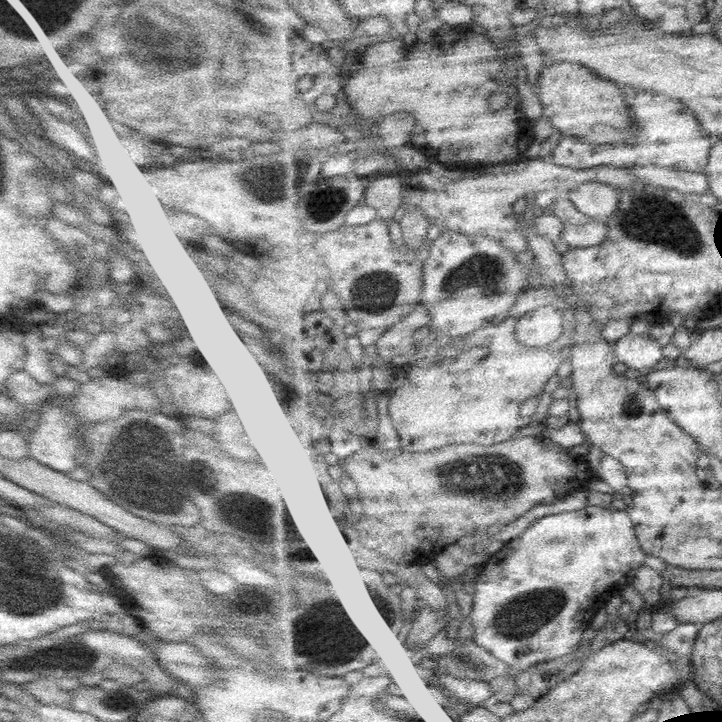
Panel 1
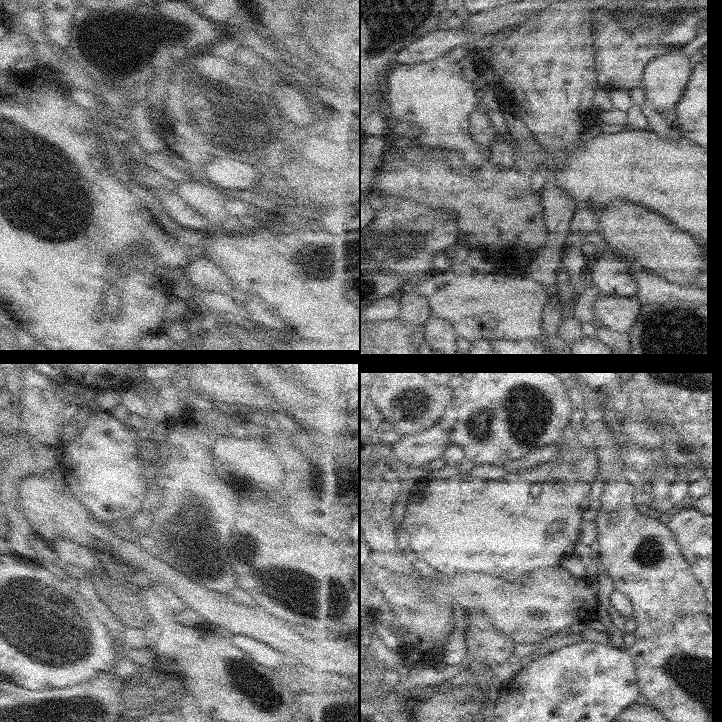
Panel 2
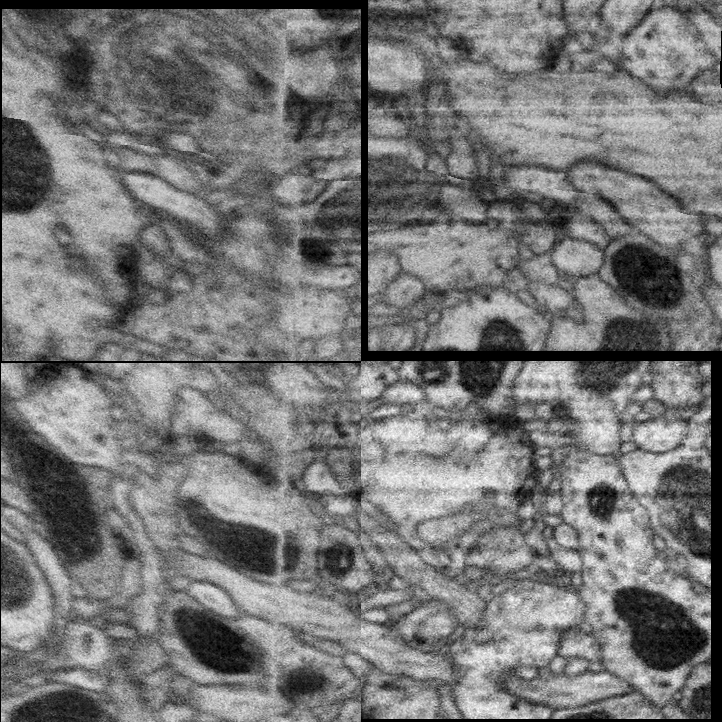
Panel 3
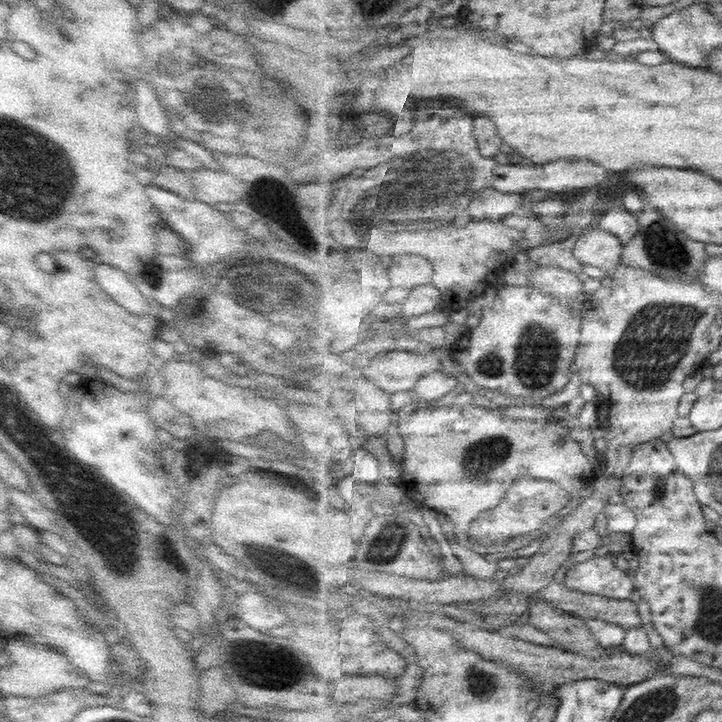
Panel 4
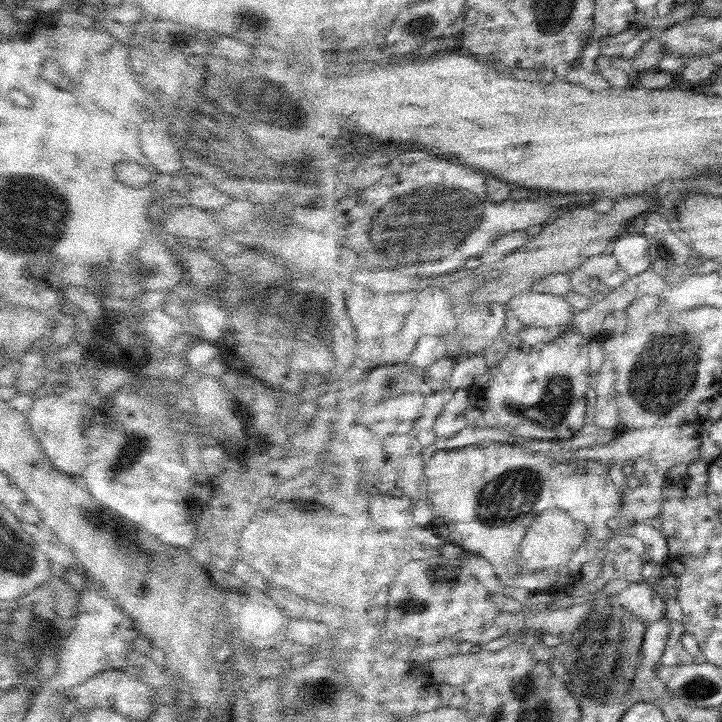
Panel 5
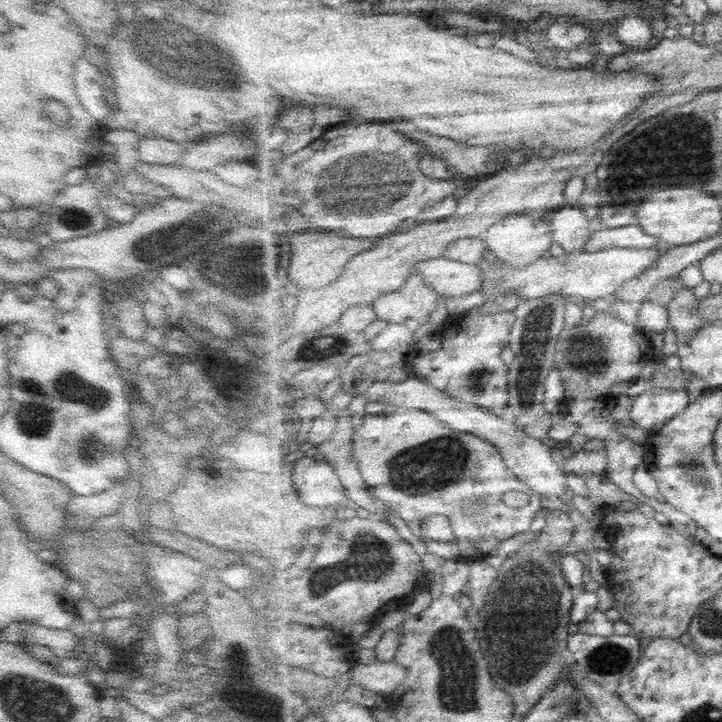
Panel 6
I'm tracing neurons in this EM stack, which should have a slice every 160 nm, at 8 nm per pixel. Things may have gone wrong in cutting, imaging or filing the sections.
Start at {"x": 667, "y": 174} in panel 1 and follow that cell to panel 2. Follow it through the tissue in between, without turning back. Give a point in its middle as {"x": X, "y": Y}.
{"x": 652, "y": 289}

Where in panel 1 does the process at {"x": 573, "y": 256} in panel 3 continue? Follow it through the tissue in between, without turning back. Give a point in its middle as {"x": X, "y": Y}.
{"x": 601, "y": 202}

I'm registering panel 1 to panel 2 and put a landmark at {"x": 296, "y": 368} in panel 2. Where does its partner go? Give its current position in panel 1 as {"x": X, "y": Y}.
{"x": 256, "y": 275}

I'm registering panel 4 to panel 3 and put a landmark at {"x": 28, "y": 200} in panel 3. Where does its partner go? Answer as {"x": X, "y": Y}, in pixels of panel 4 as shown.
{"x": 53, "y": 219}

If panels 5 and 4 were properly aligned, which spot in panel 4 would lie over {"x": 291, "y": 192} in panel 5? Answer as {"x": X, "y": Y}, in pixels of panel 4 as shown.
{"x": 286, "y": 165}

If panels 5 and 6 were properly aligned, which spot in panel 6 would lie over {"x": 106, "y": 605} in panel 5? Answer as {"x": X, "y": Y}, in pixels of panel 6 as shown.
{"x": 26, "y": 555}

